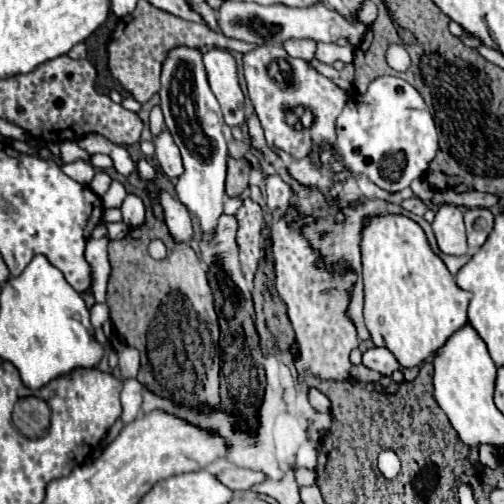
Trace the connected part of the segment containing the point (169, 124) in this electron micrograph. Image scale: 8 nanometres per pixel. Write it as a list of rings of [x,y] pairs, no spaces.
[[[178,46],[168,52],[162,64],[162,90],[158,94],[166,128],[172,132],[184,162],[184,174],[176,182],[178,198],[198,218],[200,230],[208,238],[216,228],[216,218],[222,214],[228,150],[222,134],[224,120],[220,104],[208,86],[202,52],[198,48]]]

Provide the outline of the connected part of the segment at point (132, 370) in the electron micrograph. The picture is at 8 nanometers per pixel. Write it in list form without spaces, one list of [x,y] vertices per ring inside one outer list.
[[[126,346],[122,352],[118,352],[120,358],[120,374],[122,378],[134,378],[138,374],[138,366],[140,366],[140,356],[136,348]]]

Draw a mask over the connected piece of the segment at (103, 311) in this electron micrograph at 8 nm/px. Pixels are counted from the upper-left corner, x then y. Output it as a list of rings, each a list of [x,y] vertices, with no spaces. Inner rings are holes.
[[[96,302],[96,304],[90,308],[90,322],[92,322],[94,328],[98,330],[106,320],[108,320],[108,306]]]

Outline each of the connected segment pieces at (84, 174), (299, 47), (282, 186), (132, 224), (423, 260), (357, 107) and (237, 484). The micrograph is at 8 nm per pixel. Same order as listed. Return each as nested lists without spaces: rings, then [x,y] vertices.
[[[72,162],[72,164],[62,164],[62,172],[70,178],[74,178],[80,184],[88,184],[94,178],[94,168],[88,162]]]
[[[286,40],[286,44],[282,44],[282,48],[290,56],[296,56],[296,58],[310,62],[316,52],[316,42],[314,40]]]
[[[277,175],[265,176],[266,182],[266,207],[264,211],[271,214],[276,208],[286,206],[292,197],[292,191]]]
[[[128,194],[120,206],[120,212],[122,212],[122,220],[128,228],[138,228],[142,222],[144,222],[144,202],[140,196],[134,196],[134,194]]]
[[[386,214],[366,218],[360,240],[362,254],[362,278],[364,278],[364,318],[376,346],[388,348],[400,366],[420,366],[426,358],[434,354],[458,328],[466,324],[466,310],[470,302],[470,292],[454,284],[454,276],[448,272],[446,264],[428,244],[424,230],[402,214]]]
[[[398,76],[376,78],[364,94],[352,96],[338,116],[336,134],[338,152],[344,162],[336,162],[326,150],[320,152],[322,164],[332,166],[334,180],[340,182],[350,178],[352,172],[358,172],[388,192],[400,192],[410,186],[414,178],[428,170],[438,152],[438,132],[428,106],[416,88]]]
[[[232,468],[218,474],[218,480],[226,484],[230,490],[250,490],[254,484],[260,484],[266,480],[264,472],[248,470],[248,468]]]

